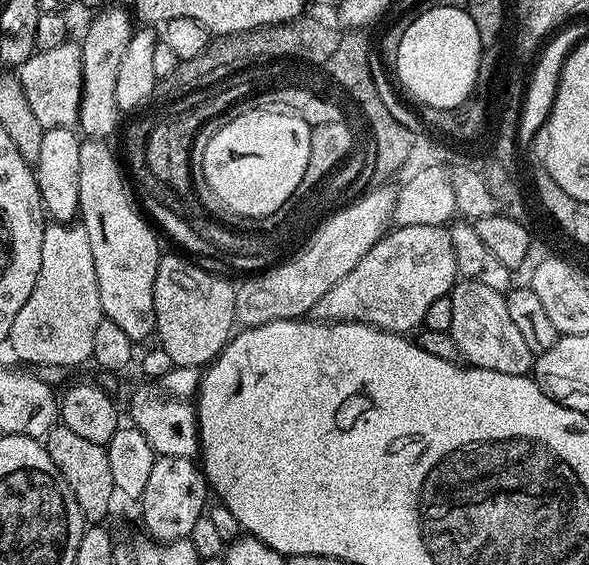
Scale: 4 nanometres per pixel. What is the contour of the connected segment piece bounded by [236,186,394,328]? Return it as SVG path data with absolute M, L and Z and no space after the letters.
M390 186L373 187L353 202L337 207L318 226L316 240L309 251L298 251L291 258L284 258L272 267L249 275L248 281L236 290L236 319L244 328L257 328L266 322L304 318L312 308L381 240L393 223L390 211Z

